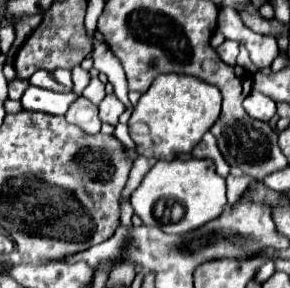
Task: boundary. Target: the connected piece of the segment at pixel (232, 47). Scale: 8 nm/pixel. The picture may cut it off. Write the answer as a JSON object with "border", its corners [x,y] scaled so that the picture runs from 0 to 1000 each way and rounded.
{"border":[[[772,139],[772,146],[745,167],[745,181],[759,188],[759,201],[766,201],[779,222],[807,229],[807,222],[814,222],[814,194],[821,194],[821,146]]]}

